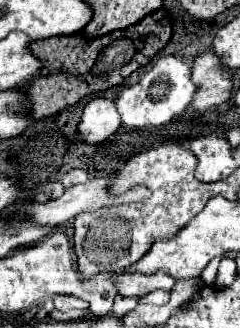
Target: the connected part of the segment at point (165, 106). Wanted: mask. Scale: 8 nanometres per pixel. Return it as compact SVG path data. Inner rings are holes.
M159 53L155 65L133 87L125 87L117 99L117 111L125 129L146 129L169 123L189 107L195 85L191 83L191 65L167 53Z

